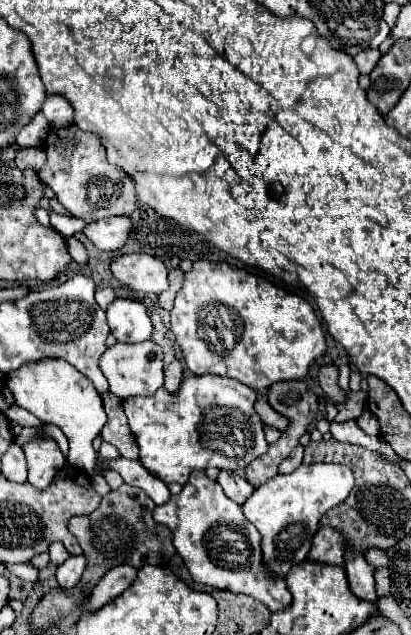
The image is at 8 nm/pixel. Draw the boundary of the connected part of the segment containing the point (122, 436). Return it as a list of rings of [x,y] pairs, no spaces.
[[[105,393],[103,407],[105,407],[107,417],[109,417],[103,431],[101,431],[103,441],[115,445],[117,451],[121,453],[121,457],[139,459],[139,447],[135,443],[135,435],[129,429],[127,415],[121,407],[121,399],[117,399],[113,393]]]

